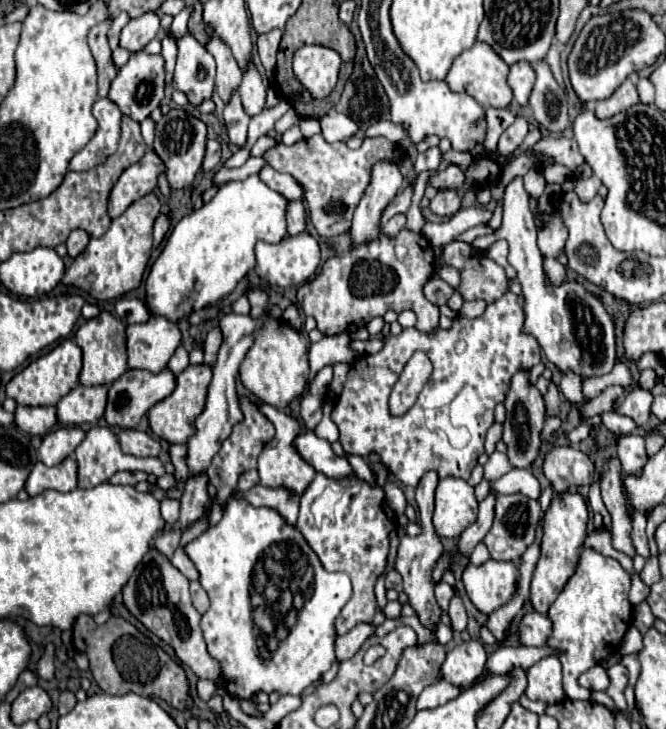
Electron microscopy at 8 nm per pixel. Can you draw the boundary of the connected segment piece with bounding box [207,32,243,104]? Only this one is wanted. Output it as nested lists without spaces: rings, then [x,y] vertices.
[[[209,32],[209,42],[207,42],[207,50],[213,54],[215,62],[217,62],[217,76],[215,76],[215,92],[221,96],[221,100],[227,104],[231,94],[239,88],[241,82],[241,68],[237,64],[237,60],[233,58],[231,50],[227,50],[225,42],[219,42],[219,38],[215,38],[215,34]]]

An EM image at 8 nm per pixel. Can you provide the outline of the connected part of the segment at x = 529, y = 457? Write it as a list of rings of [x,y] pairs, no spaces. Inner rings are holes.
[[[519,370],[513,374],[503,404],[507,410],[507,418],[503,422],[503,426],[505,426],[503,442],[507,444],[509,462],[515,468],[529,468],[539,454],[539,446],[541,446],[539,432],[545,424],[545,402],[543,402],[541,392],[529,382],[529,370]]]

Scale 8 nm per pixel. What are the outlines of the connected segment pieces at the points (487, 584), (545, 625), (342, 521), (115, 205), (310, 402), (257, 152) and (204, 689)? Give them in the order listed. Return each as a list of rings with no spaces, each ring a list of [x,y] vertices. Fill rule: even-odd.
[[[491,558],[481,566],[469,562],[461,576],[469,600],[487,616],[511,600],[517,590],[517,578],[519,568],[513,562],[499,562]]]
[[[531,612],[525,614],[519,622],[519,638],[523,646],[545,646],[551,636],[551,620],[545,614]]]
[[[317,474],[301,496],[297,530],[303,534],[311,550],[319,556],[329,572],[347,572],[353,582],[355,598],[351,598],[337,616],[337,634],[347,634],[361,622],[371,622],[377,608],[375,582],[383,574],[389,558],[389,534],[397,526],[396,515],[390,508],[381,487],[371,487],[357,479],[347,478],[347,488],[337,488],[337,480]],[[329,486],[337,492],[337,502],[331,508],[319,506],[319,488]]]
[[[147,150],[137,164],[125,168],[109,194],[109,202],[107,202],[109,218],[121,216],[129,204],[153,192],[157,188],[157,176],[163,170],[165,166],[153,150]]]
[[[325,366],[309,384],[307,394],[301,398],[301,420],[307,430],[313,430],[321,420],[321,404],[331,378],[333,378],[333,368]]]
[[[261,136],[259,140],[257,140],[257,144],[251,148],[251,156],[261,156],[265,150],[269,150],[271,146],[275,146],[277,144],[277,140],[273,140],[273,138],[269,138],[269,136]]]
[[[199,680],[199,682],[197,682],[197,692],[199,692],[199,698],[207,702],[207,700],[211,700],[211,698],[215,696],[217,684],[211,682],[211,680]]]

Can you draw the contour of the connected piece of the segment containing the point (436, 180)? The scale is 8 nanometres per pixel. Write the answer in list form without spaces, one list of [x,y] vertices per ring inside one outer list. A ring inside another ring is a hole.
[[[449,164],[447,168],[443,168],[443,170],[437,170],[431,178],[429,178],[429,182],[427,182],[429,186],[433,186],[433,188],[437,188],[437,190],[443,190],[443,188],[461,188],[463,184],[465,184],[465,174],[463,174],[463,170],[459,168],[459,166],[455,166],[455,164]]]

